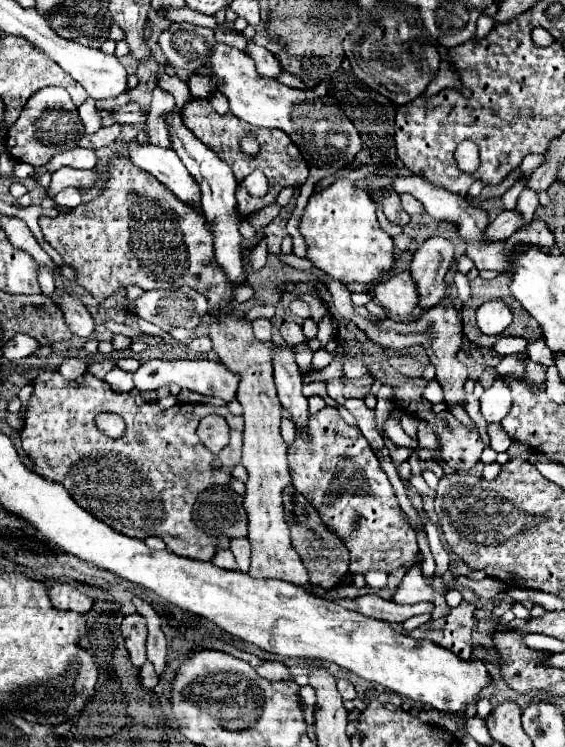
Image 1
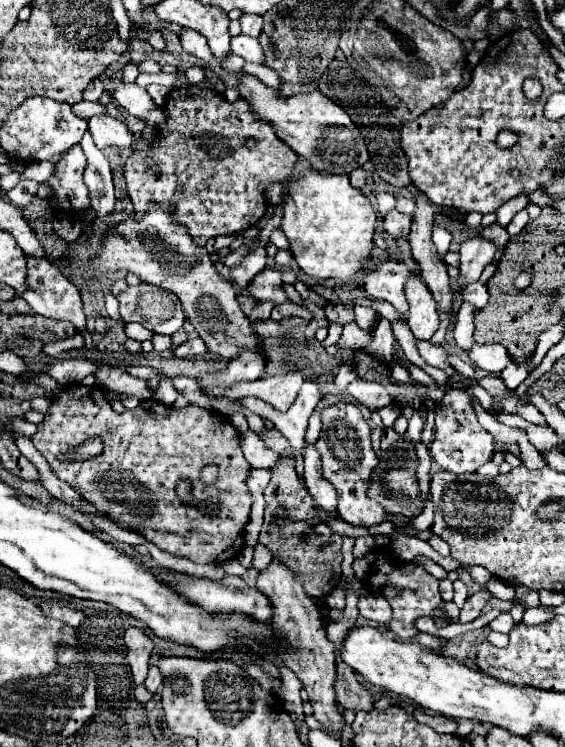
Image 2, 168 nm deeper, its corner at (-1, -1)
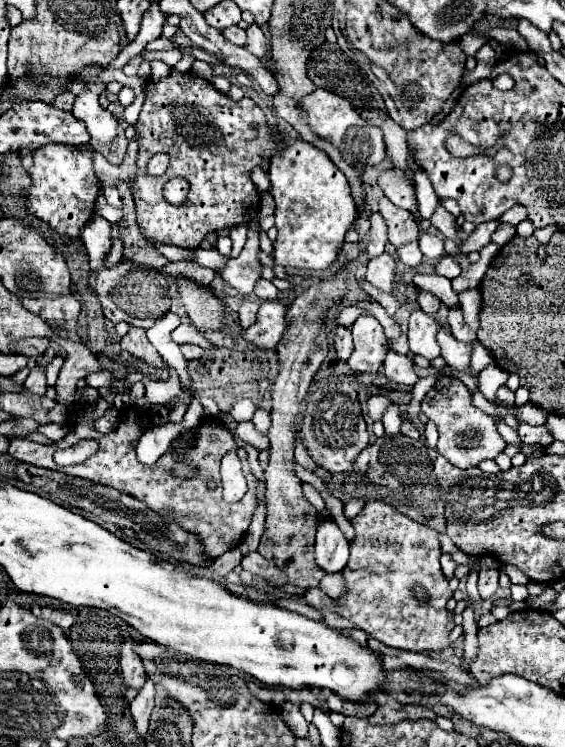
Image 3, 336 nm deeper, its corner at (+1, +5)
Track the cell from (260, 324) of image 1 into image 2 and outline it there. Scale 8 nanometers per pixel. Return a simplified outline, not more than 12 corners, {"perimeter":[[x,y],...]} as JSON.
{"perimeter":[[259,302],[251,320],[261,322],[271,316],[273,302]]}

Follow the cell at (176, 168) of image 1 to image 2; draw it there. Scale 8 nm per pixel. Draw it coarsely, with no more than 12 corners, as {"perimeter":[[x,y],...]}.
{"perimeter":[[111,116],[87,122],[94,144],[149,152],[147,140]]}

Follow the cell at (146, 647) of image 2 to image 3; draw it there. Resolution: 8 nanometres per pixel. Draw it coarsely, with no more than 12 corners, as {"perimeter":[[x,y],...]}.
{"perimeter":[[125,640],[119,660],[123,682],[141,690],[147,674],[135,654],[137,642]]}

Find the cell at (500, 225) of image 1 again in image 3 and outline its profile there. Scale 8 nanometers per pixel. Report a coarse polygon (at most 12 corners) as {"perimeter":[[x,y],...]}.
{"perimeter":[[451,308],[447,318],[451,336],[471,344],[475,332],[465,324],[461,308]]}

